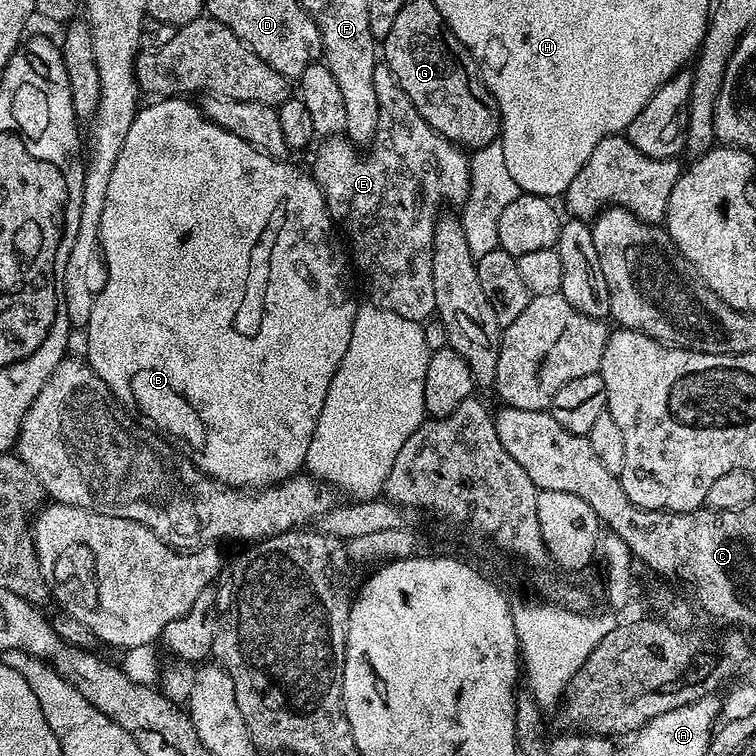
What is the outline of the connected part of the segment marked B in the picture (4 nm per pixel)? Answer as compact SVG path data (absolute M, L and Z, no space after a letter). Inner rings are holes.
M160 98L155 102L148 102L152 104L145 103L137 111L134 122L130 126L130 134L126 134L126 142L122 142L122 150L118 150L118 162L114 162L114 174L110 174L110 186L106 189L106 210L102 210L100 252L106 275L103 277L102 287L99 289L94 306L90 310L90 322L87 327L89 352L86 363L95 370L98 378L102 378L102 382L106 382L108 389L120 399L125 408L131 410L137 417L143 418L153 429L159 430L165 437L171 438L181 445L184 443L183 447L190 453L190 459L210 478L228 484L232 488L263 490L281 484L283 480L289 480L291 476L297 475L304 468L306 450L310 450L310 438L314 438L314 430L318 426L318 414L322 414L322 406L326 402L326 390L330 390L330 382L342 362L342 358L346 358L346 346L350 346L350 334L354 330L358 300L352 297L352 288L348 285L350 268L348 264L344 265L343 258L336 253L336 244L332 241L334 223L327 210L323 192L313 177L307 171L299 172L294 165L288 164L287 159L276 160L273 156L267 156L265 152L259 152L254 146L250 146L250 142L238 138L238 134L230 134L230 130L222 130L222 126L218 126L214 121L208 119L197 105L195 108L188 100L191 99Z

